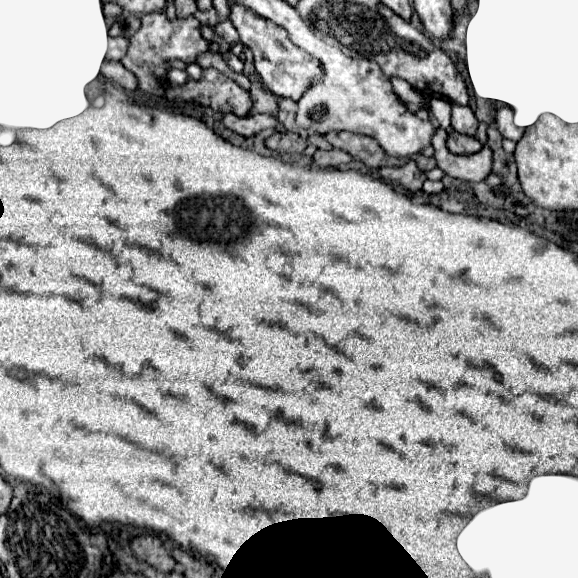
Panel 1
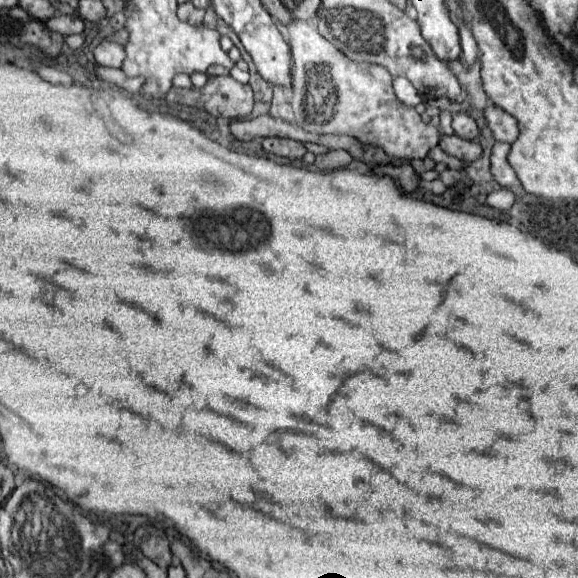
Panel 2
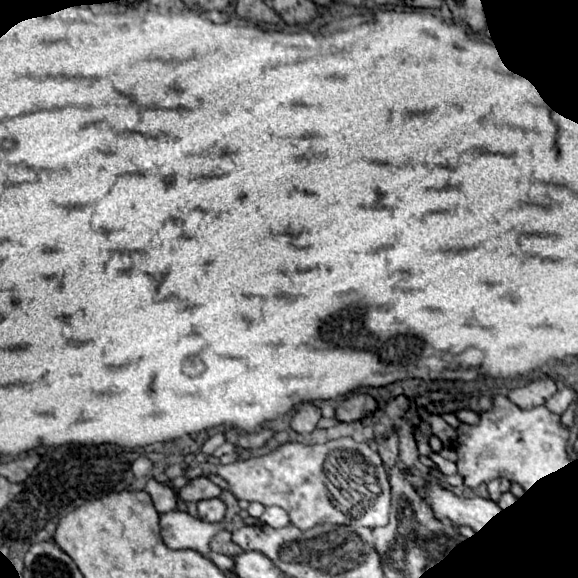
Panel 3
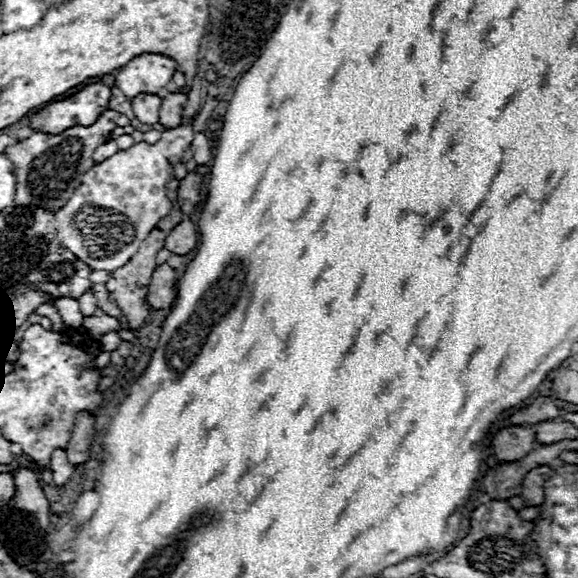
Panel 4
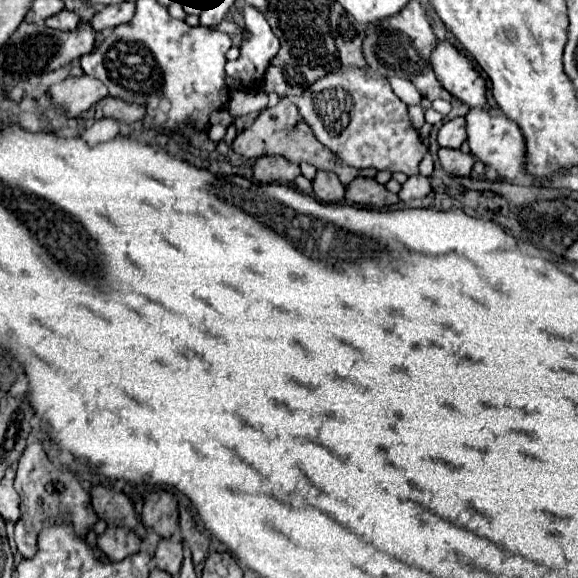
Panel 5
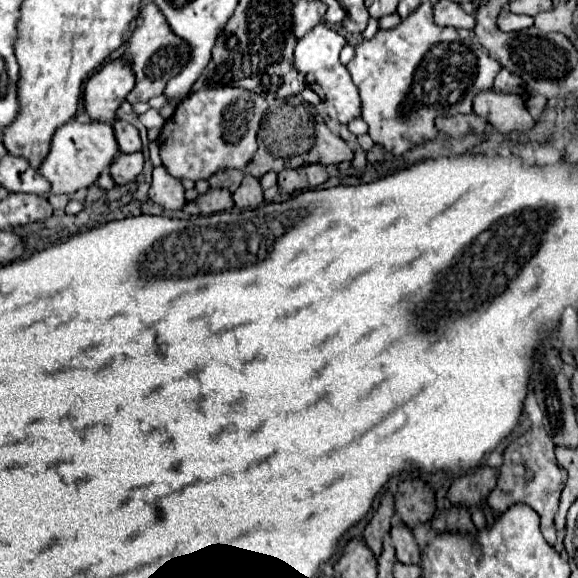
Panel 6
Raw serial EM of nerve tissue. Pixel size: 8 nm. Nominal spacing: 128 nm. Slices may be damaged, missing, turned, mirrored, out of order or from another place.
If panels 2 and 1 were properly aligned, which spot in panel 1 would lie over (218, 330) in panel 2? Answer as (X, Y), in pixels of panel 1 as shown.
(218, 330)

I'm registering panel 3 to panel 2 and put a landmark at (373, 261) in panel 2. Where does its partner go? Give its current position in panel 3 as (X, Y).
(227, 353)

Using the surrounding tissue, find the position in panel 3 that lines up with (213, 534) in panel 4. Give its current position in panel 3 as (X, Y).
(536, 220)

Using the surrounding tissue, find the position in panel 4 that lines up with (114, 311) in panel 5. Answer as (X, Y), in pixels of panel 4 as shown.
(294, 465)

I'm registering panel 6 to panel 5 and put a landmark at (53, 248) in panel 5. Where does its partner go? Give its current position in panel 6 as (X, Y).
(524, 248)

